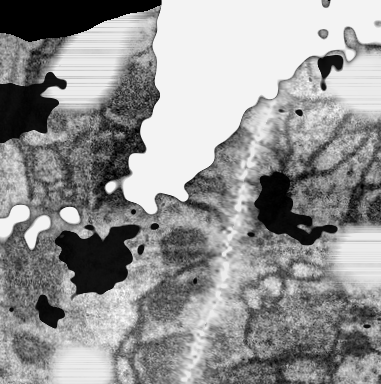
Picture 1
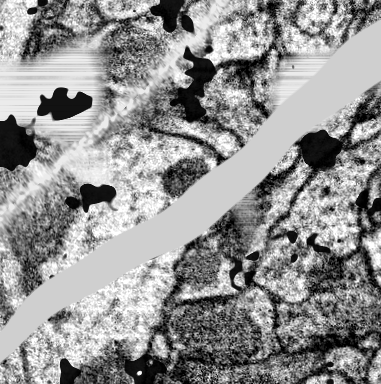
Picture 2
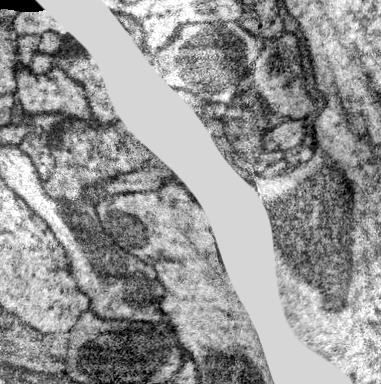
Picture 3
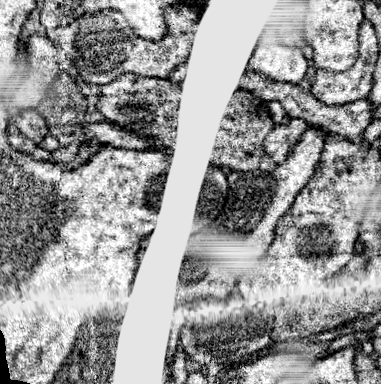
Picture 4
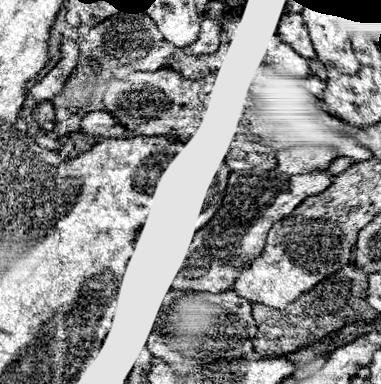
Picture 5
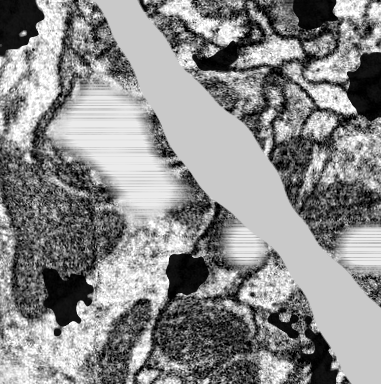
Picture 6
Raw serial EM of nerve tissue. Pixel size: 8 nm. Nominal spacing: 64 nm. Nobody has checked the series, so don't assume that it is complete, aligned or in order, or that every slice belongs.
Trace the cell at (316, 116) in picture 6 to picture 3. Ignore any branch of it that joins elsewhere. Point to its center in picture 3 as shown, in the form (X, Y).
(39, 151)

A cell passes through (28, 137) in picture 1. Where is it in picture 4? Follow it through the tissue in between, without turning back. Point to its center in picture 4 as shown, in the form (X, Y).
(44, 67)

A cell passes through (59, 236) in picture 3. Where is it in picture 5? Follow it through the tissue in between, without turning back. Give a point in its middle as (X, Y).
(222, 248)

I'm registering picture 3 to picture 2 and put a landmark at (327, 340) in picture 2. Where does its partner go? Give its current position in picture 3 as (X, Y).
(15, 365)

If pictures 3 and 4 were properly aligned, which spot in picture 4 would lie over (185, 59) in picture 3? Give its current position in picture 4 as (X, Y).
(122, 41)

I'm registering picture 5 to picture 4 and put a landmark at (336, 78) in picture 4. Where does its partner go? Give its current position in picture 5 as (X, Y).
(348, 86)

